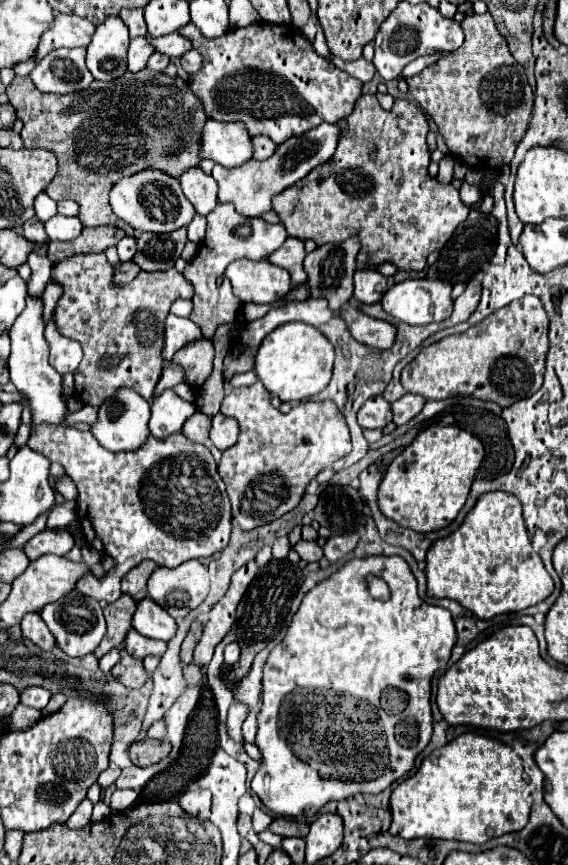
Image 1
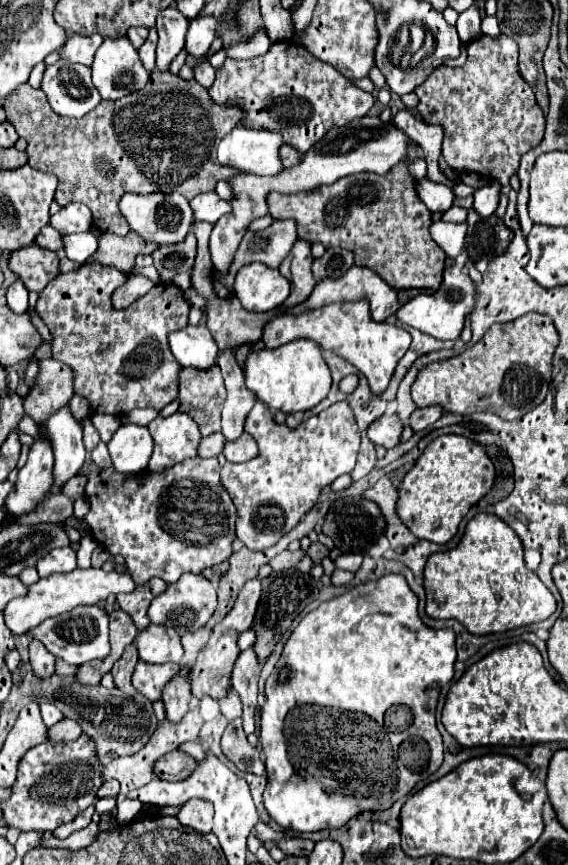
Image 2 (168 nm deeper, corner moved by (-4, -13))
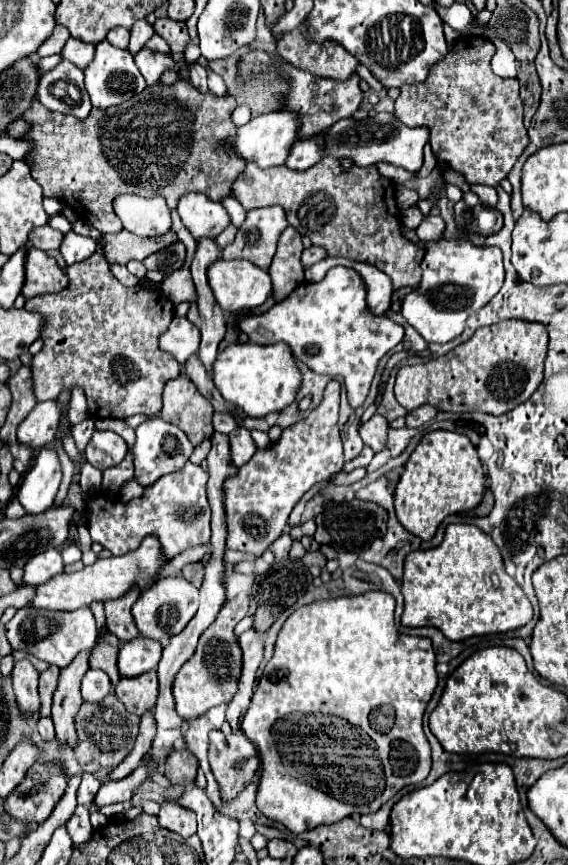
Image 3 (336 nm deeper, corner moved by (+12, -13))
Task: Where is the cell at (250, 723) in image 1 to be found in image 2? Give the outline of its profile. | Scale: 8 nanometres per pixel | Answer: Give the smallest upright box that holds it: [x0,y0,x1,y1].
[232,647,262,735]

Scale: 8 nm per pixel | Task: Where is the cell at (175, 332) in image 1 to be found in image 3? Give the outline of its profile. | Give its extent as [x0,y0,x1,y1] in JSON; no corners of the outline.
[160,317,200,365]

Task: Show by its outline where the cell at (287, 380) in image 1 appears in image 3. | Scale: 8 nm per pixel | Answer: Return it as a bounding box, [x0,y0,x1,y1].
[212,343,302,417]

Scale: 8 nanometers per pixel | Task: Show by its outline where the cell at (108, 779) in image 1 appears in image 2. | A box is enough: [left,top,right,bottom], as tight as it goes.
[98,779,120,799]

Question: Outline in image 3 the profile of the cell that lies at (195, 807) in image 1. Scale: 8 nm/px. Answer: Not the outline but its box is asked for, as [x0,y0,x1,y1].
[158,803,196,837]

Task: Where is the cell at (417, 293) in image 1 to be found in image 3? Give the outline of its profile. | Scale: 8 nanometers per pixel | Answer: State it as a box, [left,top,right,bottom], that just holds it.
[400,241,504,343]

